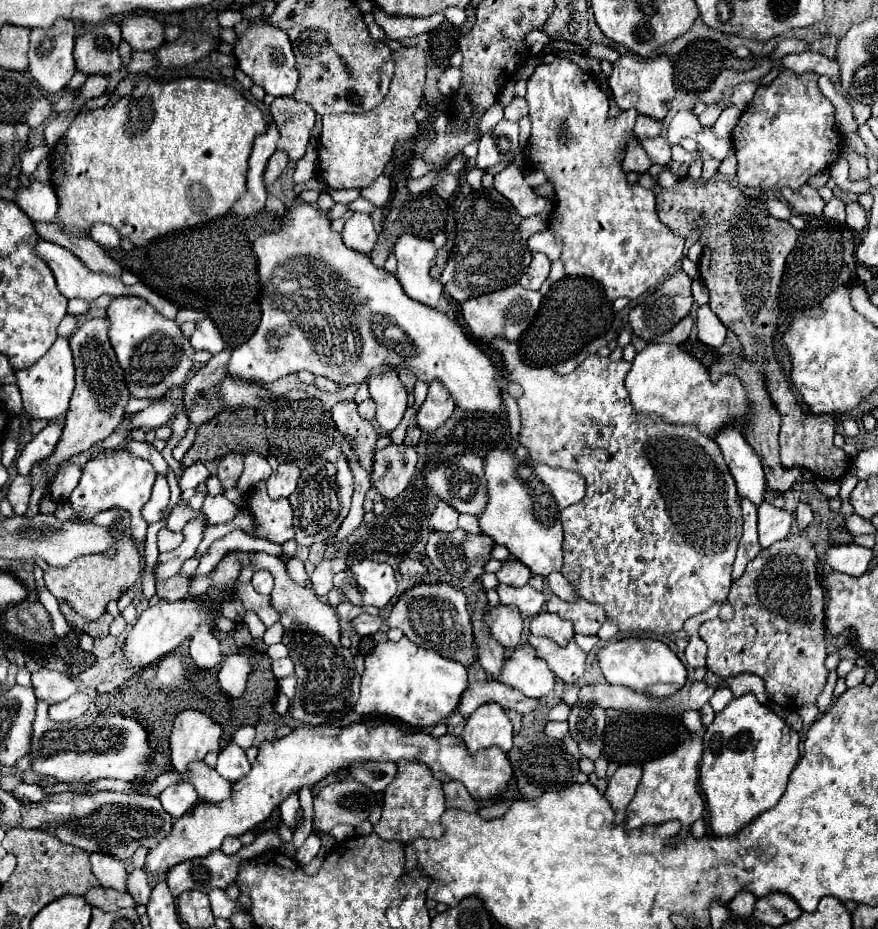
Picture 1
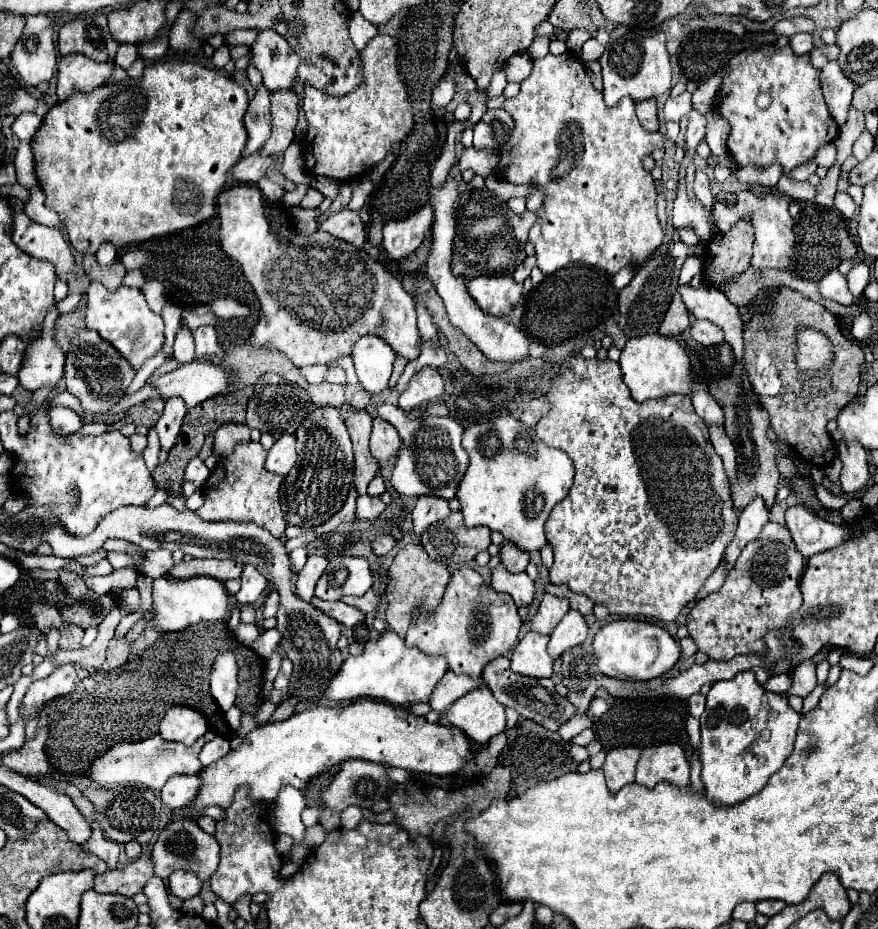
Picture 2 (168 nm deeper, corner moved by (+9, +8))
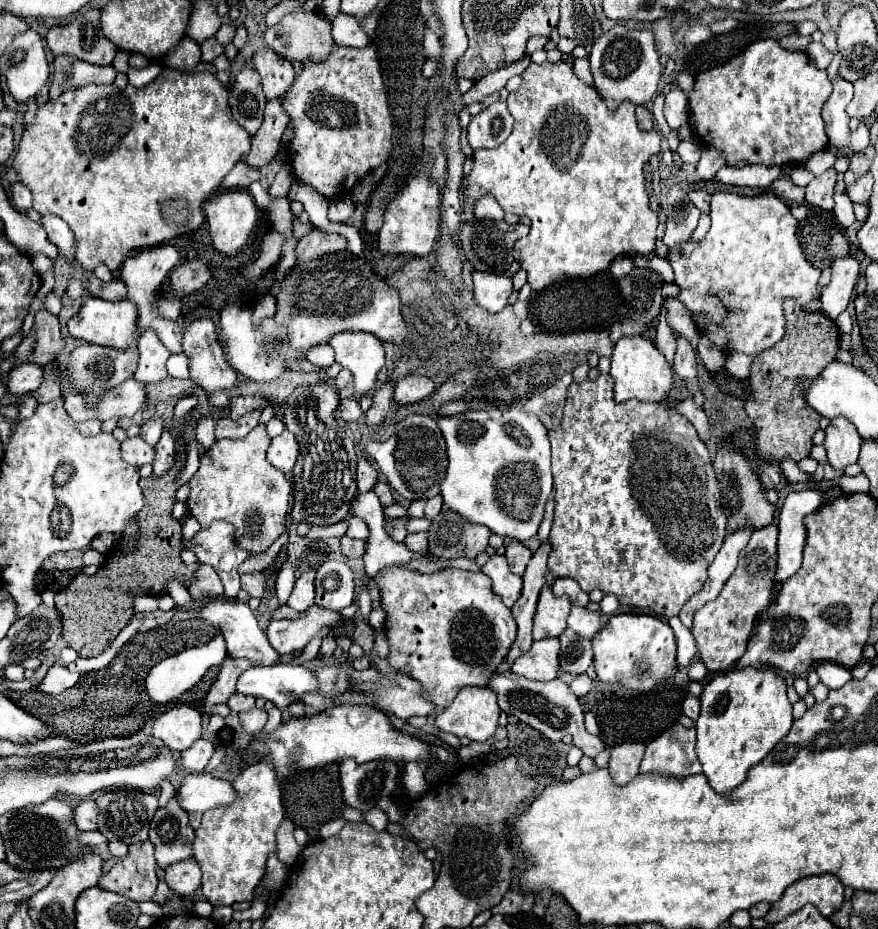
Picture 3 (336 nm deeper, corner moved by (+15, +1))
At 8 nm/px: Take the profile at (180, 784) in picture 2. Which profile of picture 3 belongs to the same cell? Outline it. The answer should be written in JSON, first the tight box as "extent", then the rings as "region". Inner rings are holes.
{"extent":[177,772,235,812],"region":[[[199,772],[187,774],[177,790],[177,802],[187,812],[207,812],[217,806],[227,806],[235,800],[235,790],[229,780]]]}

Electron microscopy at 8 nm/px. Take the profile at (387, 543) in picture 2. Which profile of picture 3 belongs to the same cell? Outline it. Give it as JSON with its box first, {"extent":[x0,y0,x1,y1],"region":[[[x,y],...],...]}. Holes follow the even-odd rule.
{"extent":[341,536,365,558],"region":[[[341,536],[341,552],[347,558],[363,558],[365,556],[365,540],[353,540],[347,536]]]}

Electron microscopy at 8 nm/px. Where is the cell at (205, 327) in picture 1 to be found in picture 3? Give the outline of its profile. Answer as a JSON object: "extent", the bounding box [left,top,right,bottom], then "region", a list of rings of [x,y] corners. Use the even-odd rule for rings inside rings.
{"extent":[183,318,237,394],"region":[[[209,318],[187,322],[183,352],[189,358],[191,378],[209,394],[229,390],[237,382],[237,372],[225,362],[217,342],[215,324]]]}

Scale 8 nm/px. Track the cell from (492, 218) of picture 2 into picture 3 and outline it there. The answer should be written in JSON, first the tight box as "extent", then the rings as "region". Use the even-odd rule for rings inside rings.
{"extent":[459,220,530,274],"region":[[[469,220],[461,224],[459,244],[465,258],[471,262],[473,270],[489,274],[507,274],[509,262],[513,258],[513,244],[529,234],[530,227],[525,224],[507,224],[503,220]]]}

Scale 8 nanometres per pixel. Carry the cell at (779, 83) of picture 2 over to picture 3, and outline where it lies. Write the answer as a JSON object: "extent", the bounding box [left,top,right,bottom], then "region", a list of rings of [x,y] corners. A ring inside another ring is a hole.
{"extent":[689,40,831,166],"region":[[[759,40],[755,44],[751,44],[745,52],[741,52],[739,56],[731,58],[727,64],[723,66],[717,66],[713,70],[707,70],[703,74],[697,76],[695,80],[695,90],[691,92],[689,96],[689,112],[691,112],[691,122],[697,124],[697,136],[703,144],[713,144],[715,148],[719,148],[723,154],[725,154],[725,160],[729,166],[733,166],[735,162],[743,160],[747,164],[777,164],[777,166],[785,166],[785,164],[805,164],[805,160],[819,152],[819,150],[825,150],[827,148],[827,134],[825,134],[825,126],[823,126],[823,120],[821,120],[821,108],[825,104],[825,100],[829,98],[831,94],[831,80],[827,76],[827,72],[821,72],[819,68],[813,66],[813,62],[809,60],[809,56],[805,52],[791,52],[791,50],[785,50],[779,46],[777,40]]]}

